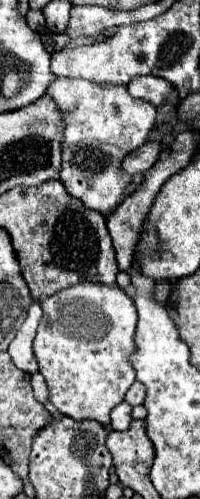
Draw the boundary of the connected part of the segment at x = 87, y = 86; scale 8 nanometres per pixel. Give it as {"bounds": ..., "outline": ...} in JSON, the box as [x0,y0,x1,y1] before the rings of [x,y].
{"bounds":[46,77,156,213],"outline":[[[58,77],[46,91],[64,113],[62,169],[60,181],[66,191],[88,209],[112,213],[126,197],[124,189],[132,181],[120,171],[126,153],[138,149],[154,131],[156,107],[128,95],[124,85],[96,85],[84,79]]]}

